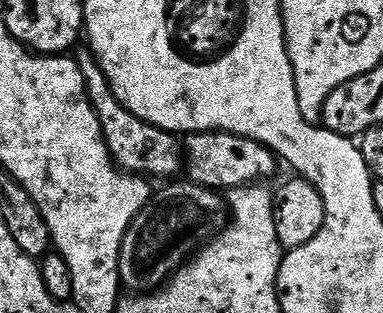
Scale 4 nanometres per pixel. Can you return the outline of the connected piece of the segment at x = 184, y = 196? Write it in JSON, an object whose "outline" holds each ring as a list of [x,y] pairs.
{"outline":[[[182,180],[164,184],[167,186],[152,196],[121,243],[119,279],[122,288],[132,294],[146,295],[162,289],[208,241],[227,228],[229,209],[224,198],[214,189]]]}

